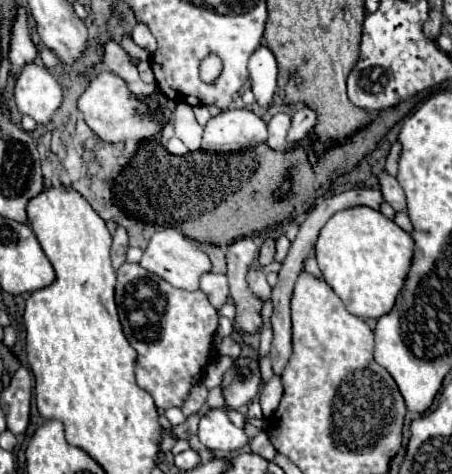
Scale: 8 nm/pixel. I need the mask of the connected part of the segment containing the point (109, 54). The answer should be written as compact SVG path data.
M107 40L103 42L103 58L101 62L93 64L91 68L85 70L85 76L87 80L93 80L95 76L99 76L101 72L111 72L119 78L125 80L125 84L129 86L131 94L139 96L139 98L147 98L151 92L155 92L157 88L151 86L151 84L145 84L141 78L139 78L139 72L137 72L137 66L135 62L131 60L131 56L123 50L123 46L115 40Z

